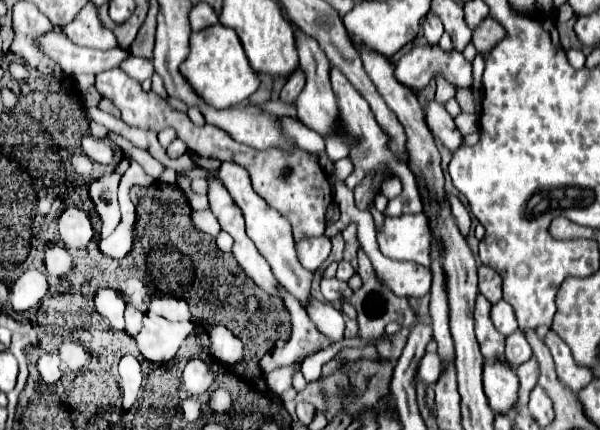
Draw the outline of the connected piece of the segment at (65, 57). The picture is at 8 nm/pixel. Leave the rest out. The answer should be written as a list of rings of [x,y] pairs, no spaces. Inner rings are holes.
[[[58,34],[42,36],[40,46],[68,76],[98,74],[102,70],[120,66],[120,62],[130,56],[130,50],[122,46],[104,52],[94,52],[92,48],[80,48],[72,44],[66,36],[58,36]]]

